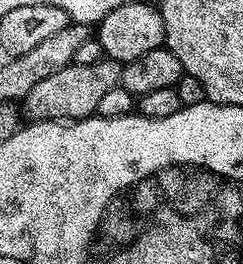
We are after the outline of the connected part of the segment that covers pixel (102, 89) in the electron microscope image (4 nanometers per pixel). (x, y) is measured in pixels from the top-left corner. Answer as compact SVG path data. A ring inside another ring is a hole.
M100 58L94 64L78 64L53 72L46 80L34 84L22 99L23 111L32 122L81 122L96 114L98 104L110 92L110 88L120 85L121 63L113 58Z

